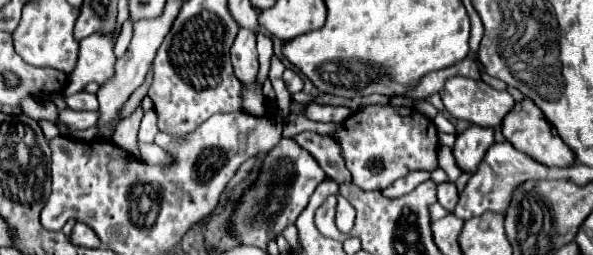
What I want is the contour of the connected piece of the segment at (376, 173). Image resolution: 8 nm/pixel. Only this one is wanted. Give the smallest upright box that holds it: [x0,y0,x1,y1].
[283,102,437,190]

